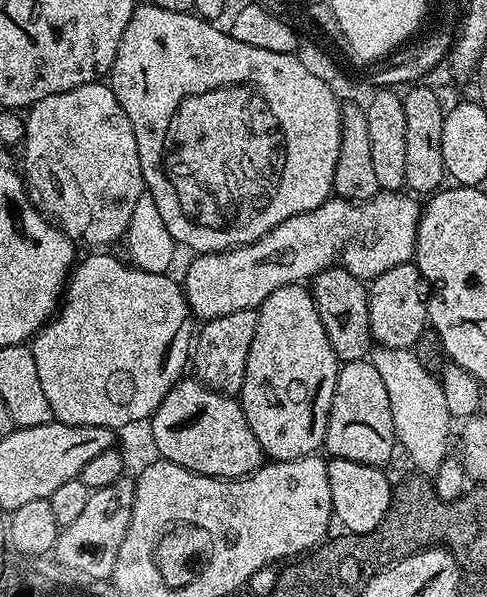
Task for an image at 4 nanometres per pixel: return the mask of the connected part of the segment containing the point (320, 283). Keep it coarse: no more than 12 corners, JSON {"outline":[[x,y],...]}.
{"outline":[[323,268],[310,291],[336,357],[374,348],[368,284]]}

